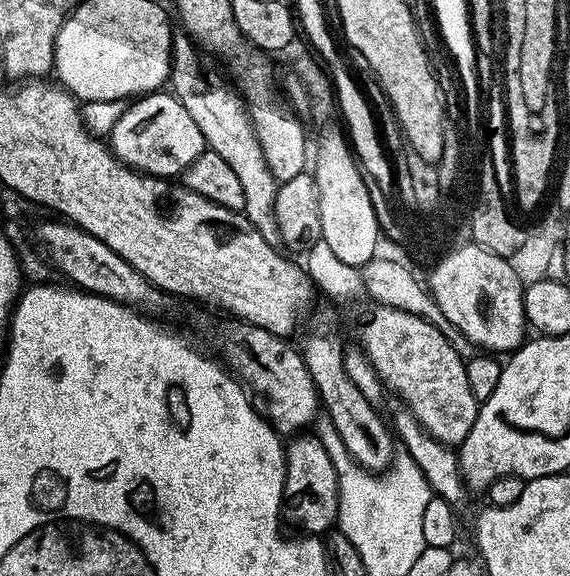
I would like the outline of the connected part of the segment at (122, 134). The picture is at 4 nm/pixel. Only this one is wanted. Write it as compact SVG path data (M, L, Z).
M166 90L139 96L129 103L110 131L108 147L119 162L135 172L163 178L181 177L186 167L207 151L204 134L200 134L192 114L184 110L177 96Z

